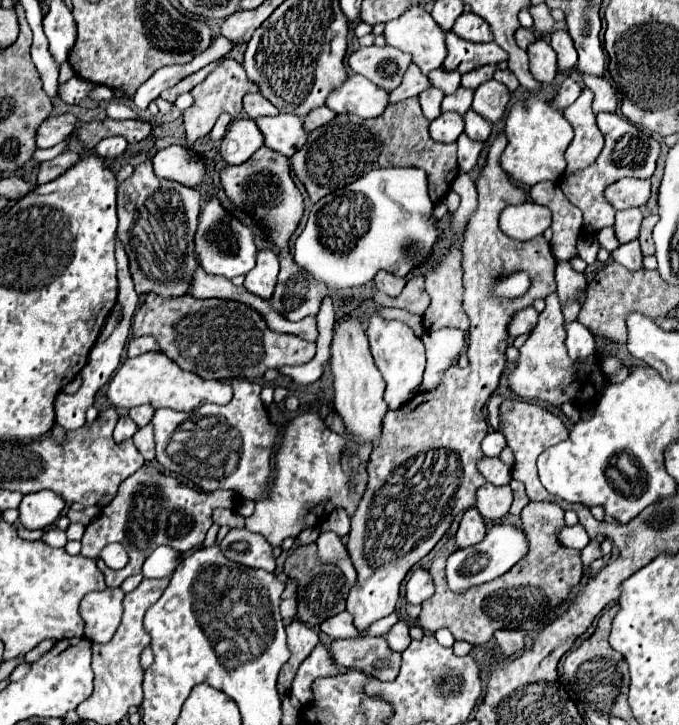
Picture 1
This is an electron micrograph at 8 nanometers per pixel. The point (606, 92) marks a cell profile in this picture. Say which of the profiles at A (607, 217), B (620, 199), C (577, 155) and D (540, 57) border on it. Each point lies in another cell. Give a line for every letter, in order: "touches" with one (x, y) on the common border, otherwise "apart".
A: touches (607, 112)
B: apart
C: touches (592, 98)
D: apart

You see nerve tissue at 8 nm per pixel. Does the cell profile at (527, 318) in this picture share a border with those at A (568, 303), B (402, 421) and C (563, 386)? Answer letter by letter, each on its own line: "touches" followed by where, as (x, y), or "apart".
A: apart
B: touches (511, 319)
C: touches (535, 325)

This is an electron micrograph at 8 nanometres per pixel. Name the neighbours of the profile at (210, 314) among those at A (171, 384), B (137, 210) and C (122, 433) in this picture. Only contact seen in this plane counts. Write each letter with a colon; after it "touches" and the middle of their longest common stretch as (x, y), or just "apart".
A: touches (190, 370)
B: touches (167, 297)
C: apart

